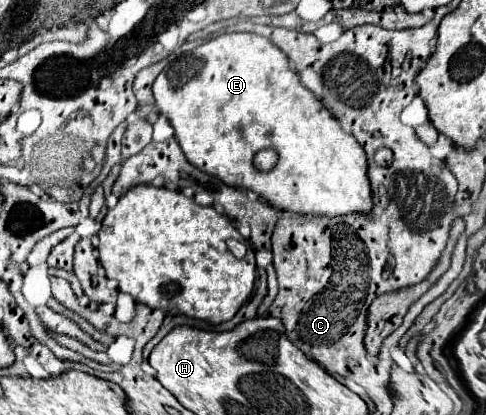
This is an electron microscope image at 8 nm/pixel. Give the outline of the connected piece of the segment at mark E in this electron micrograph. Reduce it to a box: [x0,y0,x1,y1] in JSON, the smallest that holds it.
[153,33,371,215]

